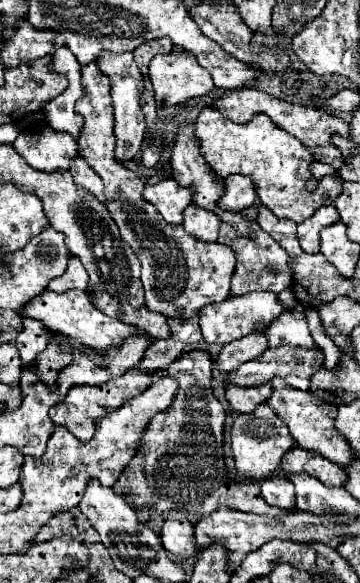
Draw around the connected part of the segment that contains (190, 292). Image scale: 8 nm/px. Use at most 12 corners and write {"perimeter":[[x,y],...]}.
{"perimeter":[[82,66],[80,154],[138,254],[146,308],[192,318],[230,294],[236,256],[166,224],[114,162],[110,80]]}

